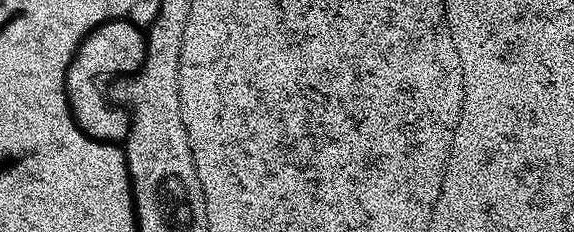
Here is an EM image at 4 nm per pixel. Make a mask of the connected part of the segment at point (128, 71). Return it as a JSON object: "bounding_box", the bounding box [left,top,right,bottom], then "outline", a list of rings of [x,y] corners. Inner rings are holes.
{"bounding_box":[65,19,147,142],"outline":[[[113,19],[93,28],[84,36],[79,49],[73,55],[68,66],[65,79],[65,91],[67,93],[68,106],[72,111],[80,131],[91,139],[100,142],[123,142],[127,138],[127,130],[131,128],[131,110],[127,99],[120,100],[115,96],[115,90],[111,86],[115,81],[135,76],[144,64],[147,55],[147,38],[143,30],[135,23],[125,19]]]}

